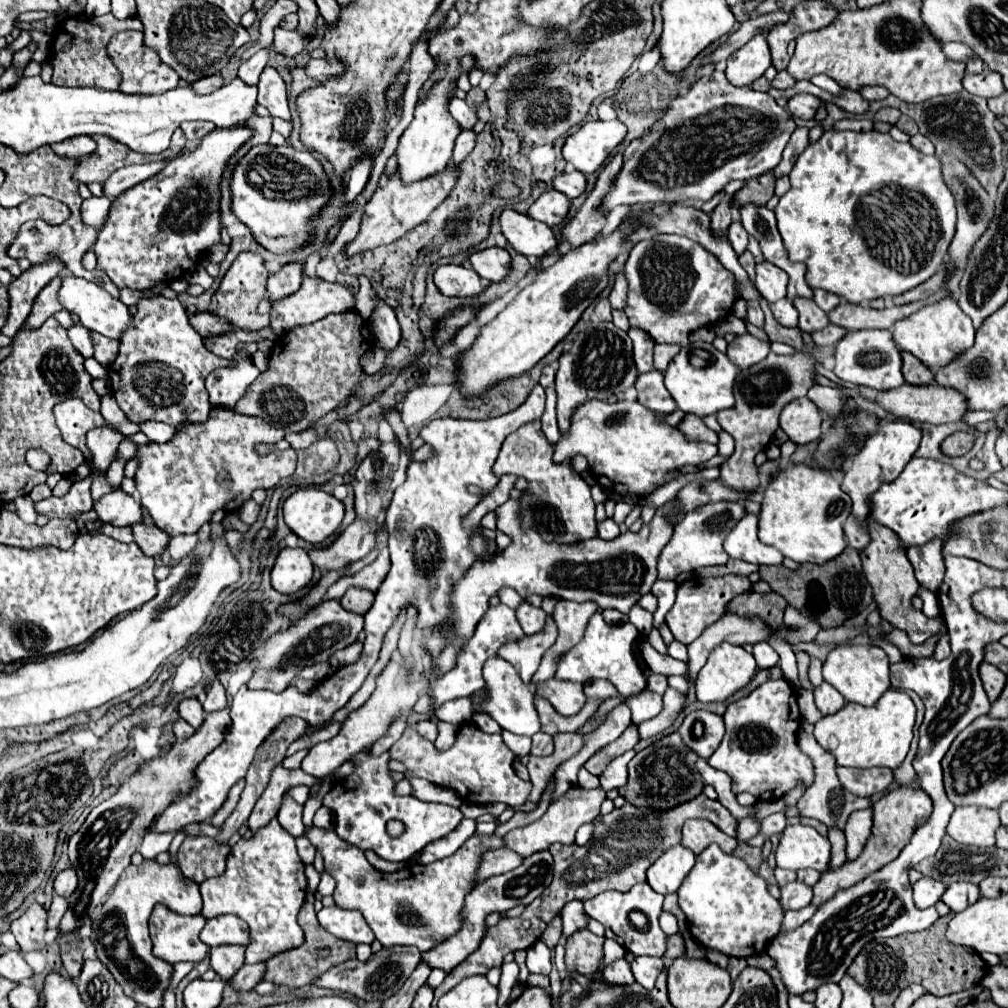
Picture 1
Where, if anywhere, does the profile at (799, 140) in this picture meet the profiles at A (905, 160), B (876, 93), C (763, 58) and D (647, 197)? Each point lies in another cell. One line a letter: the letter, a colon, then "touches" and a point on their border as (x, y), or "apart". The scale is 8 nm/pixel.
A: touches (796, 159)
B: apart
C: apart
D: touches (784, 149)

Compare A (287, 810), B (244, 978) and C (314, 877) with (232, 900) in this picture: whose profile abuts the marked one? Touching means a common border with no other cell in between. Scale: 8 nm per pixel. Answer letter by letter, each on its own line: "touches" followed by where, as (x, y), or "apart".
A: touches (284, 829)
B: touches (254, 963)
C: touches (306, 878)

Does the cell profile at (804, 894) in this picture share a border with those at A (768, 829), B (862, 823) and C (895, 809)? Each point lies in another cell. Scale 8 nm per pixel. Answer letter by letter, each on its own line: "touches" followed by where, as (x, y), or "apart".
A: apart
B: apart
C: touches (813, 895)

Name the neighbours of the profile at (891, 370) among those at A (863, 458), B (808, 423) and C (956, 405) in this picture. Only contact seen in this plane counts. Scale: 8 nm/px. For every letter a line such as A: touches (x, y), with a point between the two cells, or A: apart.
A: apart
B: apart
C: touches (881, 390)

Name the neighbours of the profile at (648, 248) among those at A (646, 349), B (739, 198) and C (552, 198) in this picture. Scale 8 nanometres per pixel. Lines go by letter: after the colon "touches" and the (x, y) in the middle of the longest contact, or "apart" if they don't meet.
A: touches (645, 333)
B: apart
C: apart

